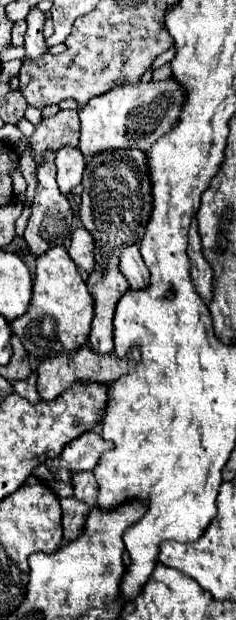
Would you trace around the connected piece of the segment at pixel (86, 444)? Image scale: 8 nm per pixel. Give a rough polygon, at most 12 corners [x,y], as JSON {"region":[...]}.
{"region":[[90,430],[48,460],[52,472],[92,472],[112,442]]}

